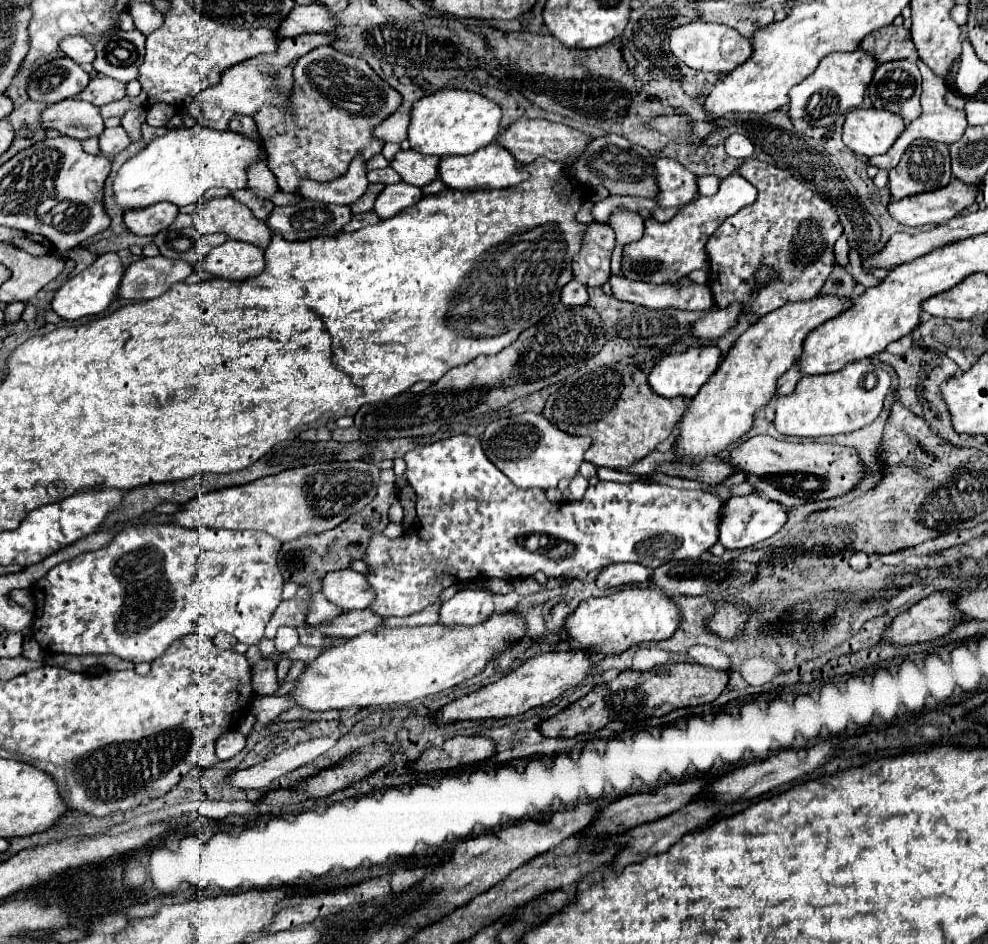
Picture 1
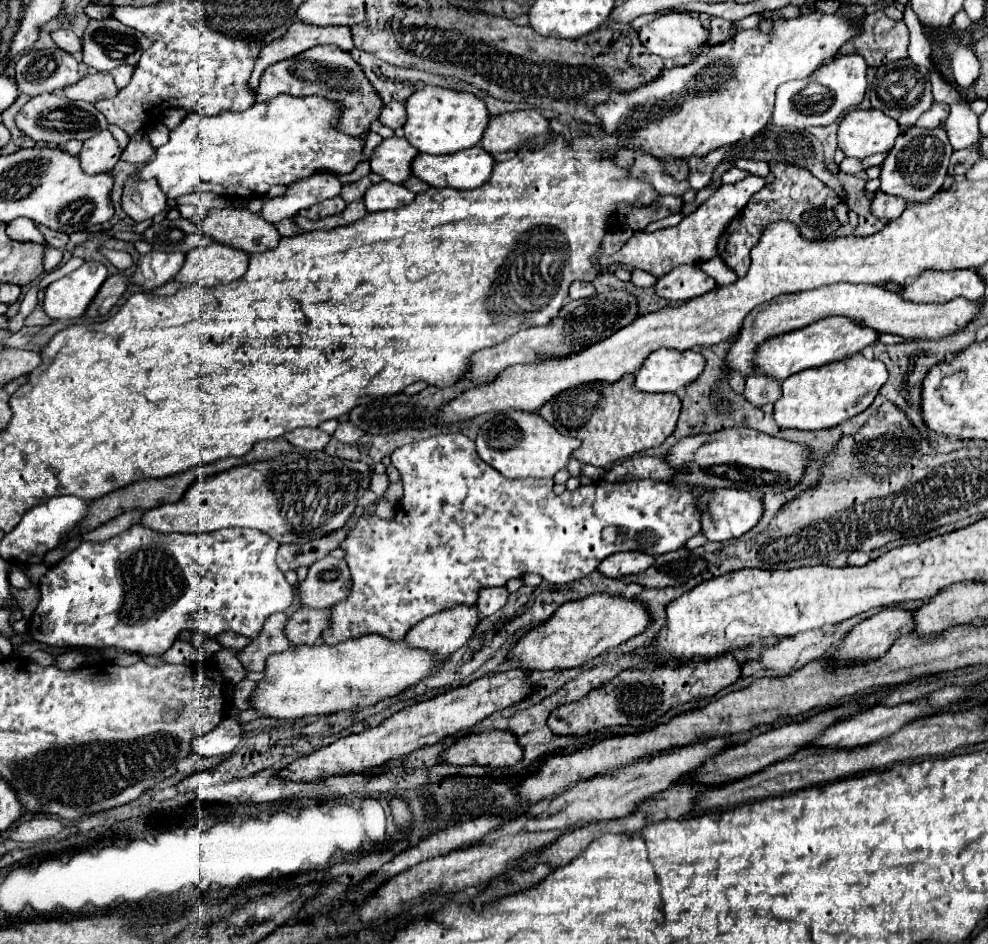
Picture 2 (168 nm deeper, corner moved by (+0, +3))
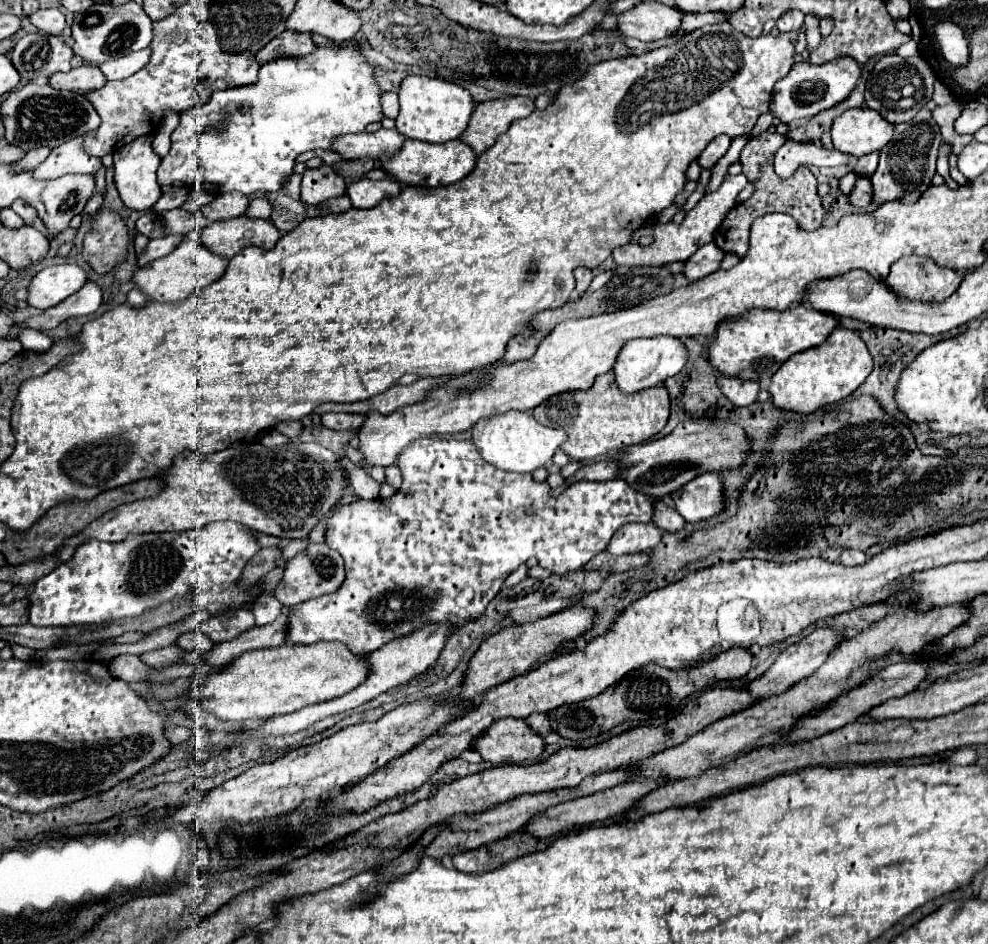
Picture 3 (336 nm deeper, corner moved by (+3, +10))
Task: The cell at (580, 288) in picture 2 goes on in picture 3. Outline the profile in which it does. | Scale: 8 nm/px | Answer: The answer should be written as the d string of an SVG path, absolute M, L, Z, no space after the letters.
M577 267L575 269L575 281L577 281L577 287L575 287L575 291L581 295L581 293L585 293L587 291L587 287L591 285L591 281L593 281L593 273L589 271L589 269L585 269L585 267Z

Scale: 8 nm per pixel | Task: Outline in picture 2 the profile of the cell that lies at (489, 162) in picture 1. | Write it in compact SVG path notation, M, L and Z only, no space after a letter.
M472 146L454 154L444 154L444 156L432 156L432 154L418 154L416 160L412 162L412 174L426 184L434 188L456 188L456 190L472 190L488 182L488 176L492 174L494 160L492 156L482 148L482 146Z

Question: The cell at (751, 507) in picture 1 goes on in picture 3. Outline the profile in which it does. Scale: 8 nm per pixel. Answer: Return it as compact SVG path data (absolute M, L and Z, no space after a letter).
M717 473L695 477L685 489L671 493L671 499L677 513L689 523L707 521L725 511L725 487Z

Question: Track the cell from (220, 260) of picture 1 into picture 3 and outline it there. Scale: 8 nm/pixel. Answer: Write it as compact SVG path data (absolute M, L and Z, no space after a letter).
M185 239L173 253L169 253L167 257L161 257L157 261L151 261L145 267L139 267L133 275L135 283L145 291L145 295L149 299L157 299L157 301L175 301L175 299L185 299L191 291L203 289L207 285L211 285L213 281L221 279L225 269L227 269L229 259L215 255L211 251L205 249L205 245L201 241L193 241L193 239Z

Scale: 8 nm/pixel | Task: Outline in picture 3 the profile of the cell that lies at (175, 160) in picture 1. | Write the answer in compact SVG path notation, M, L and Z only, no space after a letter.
M317 47L315 53L309 59L285 59L285 61L273 61L269 65L263 65L259 69L259 81L257 85L247 85L243 89L229 89L229 91L217 91L211 95L209 103L203 107L191 107L185 113L181 113L181 123L173 131L173 145L167 157L161 159L161 165L157 169L157 181L159 185L173 185L173 183L189 183L193 187L199 187L205 183L207 175L207 189L213 193L227 193L227 191L241 191L245 195L251 195L255 191L277 191L281 185L293 175L295 169L295 159L297 155L311 151L311 149L333 149L333 139L347 135L347 133L361 133L371 121L381 121L381 103L379 103L381 91L373 79L373 69L365 63L365 59L359 55L357 47Z

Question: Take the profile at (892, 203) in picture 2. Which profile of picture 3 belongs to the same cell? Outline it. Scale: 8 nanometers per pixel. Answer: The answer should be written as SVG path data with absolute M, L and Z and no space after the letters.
M859 177L855 189L849 193L849 201L865 211L875 211L879 205L873 201L873 185L867 177Z

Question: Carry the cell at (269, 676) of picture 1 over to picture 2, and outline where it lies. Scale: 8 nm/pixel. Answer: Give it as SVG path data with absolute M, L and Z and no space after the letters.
M276 612L268 616L264 628L260 630L260 636L256 636L256 640L252 640L244 650L238 652L238 660L248 672L264 672L266 658L270 654L290 648L288 638L284 636L286 620L288 616L284 612Z

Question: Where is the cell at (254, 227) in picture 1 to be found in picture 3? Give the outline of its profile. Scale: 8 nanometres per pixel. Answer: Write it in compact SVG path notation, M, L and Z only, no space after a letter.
M247 215L233 217L227 221L215 221L201 229L201 243L221 257L231 259L241 249L257 245L273 249L279 241L279 231L269 219L251 219Z

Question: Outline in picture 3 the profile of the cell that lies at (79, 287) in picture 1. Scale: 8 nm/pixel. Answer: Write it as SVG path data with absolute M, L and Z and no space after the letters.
M75 263L51 265L39 271L29 285L29 305L37 309L49 309L59 305L87 283L87 273Z

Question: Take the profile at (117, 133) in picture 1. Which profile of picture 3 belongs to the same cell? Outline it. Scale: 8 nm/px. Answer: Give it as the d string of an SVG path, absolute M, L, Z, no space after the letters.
M75 137L57 149L33 171L37 179L57 179L67 173L91 173L95 175L103 167L101 159L91 157L83 149L83 137Z

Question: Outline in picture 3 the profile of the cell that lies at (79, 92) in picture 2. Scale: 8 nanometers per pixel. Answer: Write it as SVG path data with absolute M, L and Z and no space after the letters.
M81 65L71 69L69 73L55 73L49 79L49 85L53 89L67 89L81 95L101 89L105 83L107 83L107 77L101 73L99 67L93 67L93 65Z

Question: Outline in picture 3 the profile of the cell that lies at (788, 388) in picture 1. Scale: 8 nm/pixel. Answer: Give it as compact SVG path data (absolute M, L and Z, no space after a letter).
M721 377L717 383L719 383L719 389L723 391L723 395L735 405L755 403L757 395L759 395L759 389L761 389L757 381L739 379L739 377Z

